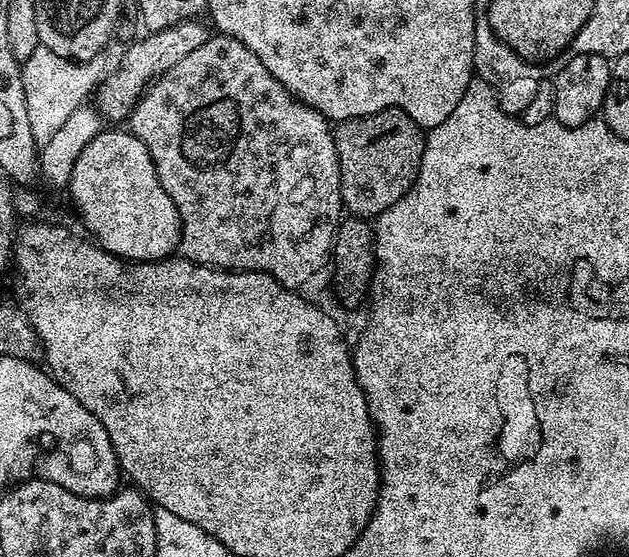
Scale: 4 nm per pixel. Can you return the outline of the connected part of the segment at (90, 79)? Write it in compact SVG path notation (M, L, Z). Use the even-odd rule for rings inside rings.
M110 45L87 62L78 63L39 46L31 53L31 57L22 62L24 101L27 105L28 121L31 122L31 133L38 148L46 145L70 115L87 101L86 98L96 92L97 85L115 71L122 52L120 46L117 48L116 45Z

